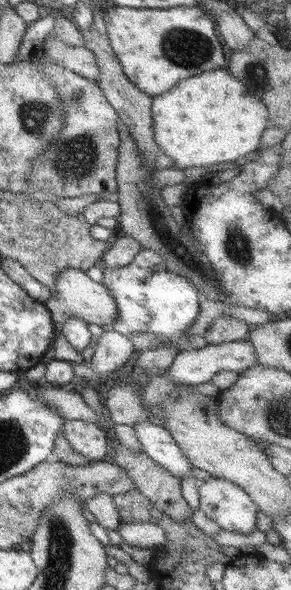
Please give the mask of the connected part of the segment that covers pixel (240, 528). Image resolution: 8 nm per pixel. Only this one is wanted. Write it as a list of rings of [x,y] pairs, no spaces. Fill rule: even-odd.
[[[212,476],[199,482],[197,489],[200,492],[198,509],[221,529],[244,534],[257,530],[259,508],[243,488]]]

